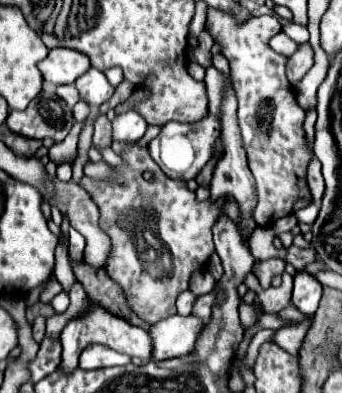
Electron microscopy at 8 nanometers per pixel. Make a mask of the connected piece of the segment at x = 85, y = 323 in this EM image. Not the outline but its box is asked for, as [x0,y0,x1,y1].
[61,303,151,371]

